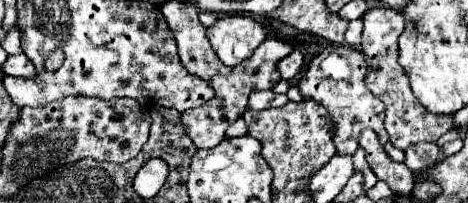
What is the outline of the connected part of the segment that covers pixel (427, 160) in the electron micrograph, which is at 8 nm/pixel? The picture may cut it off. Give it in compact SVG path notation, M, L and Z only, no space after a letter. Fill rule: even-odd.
M432 142L414 144L406 150L406 166L410 166L410 170L414 170L414 172L420 172L420 170L432 166L438 160L438 154L440 154L440 148Z

